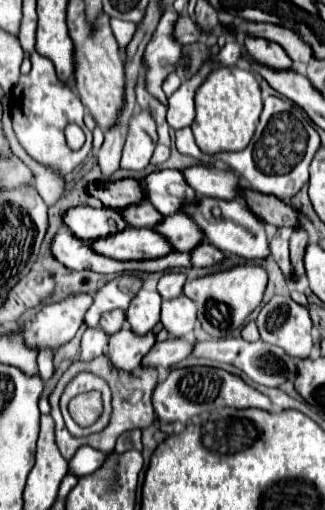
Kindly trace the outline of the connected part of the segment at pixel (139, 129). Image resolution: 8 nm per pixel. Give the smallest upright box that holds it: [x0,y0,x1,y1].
[120,111,156,171]

